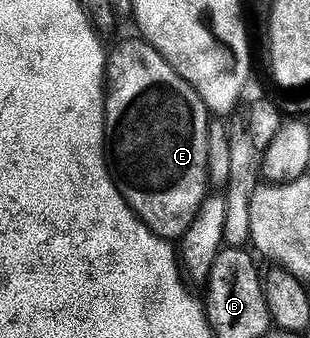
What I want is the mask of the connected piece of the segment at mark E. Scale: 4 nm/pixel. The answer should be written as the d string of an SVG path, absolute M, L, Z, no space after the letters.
M140 37L129 39L126 43L121 43L117 48L110 50L107 55L107 94L105 97L105 146L107 148L107 162L109 164L109 174L113 177L113 183L119 189L119 193L127 201L127 205L143 222L151 233L155 233L160 239L170 241L180 241L191 229L197 214L201 212L201 207L211 191L209 181L209 166L207 165L207 133L211 122L211 112L206 107L205 102L195 93L195 89L175 69L160 53L153 48L150 43L145 42Z

